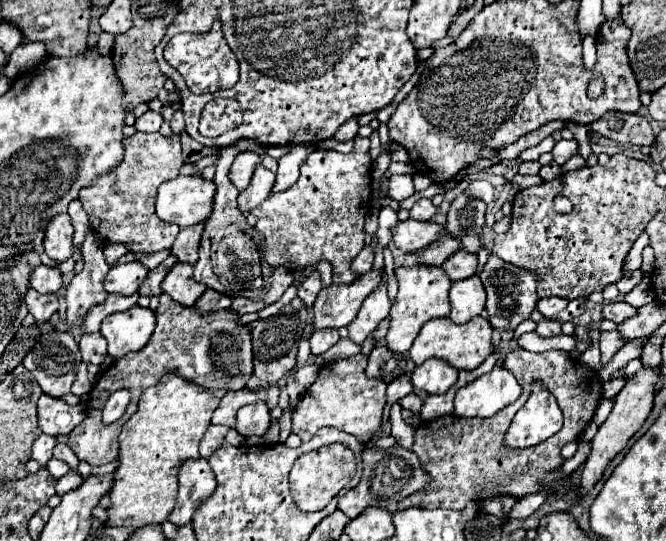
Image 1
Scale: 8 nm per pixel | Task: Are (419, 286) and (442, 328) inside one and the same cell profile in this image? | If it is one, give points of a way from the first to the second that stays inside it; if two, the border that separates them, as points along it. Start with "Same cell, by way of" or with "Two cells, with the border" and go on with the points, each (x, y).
Two cells, with the border (409, 352), (419, 331), (427, 321), (448, 317)

